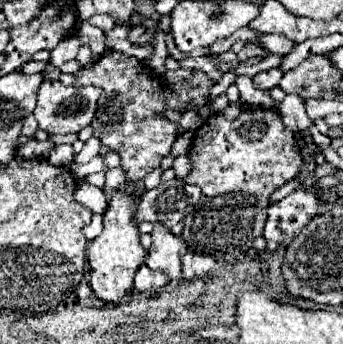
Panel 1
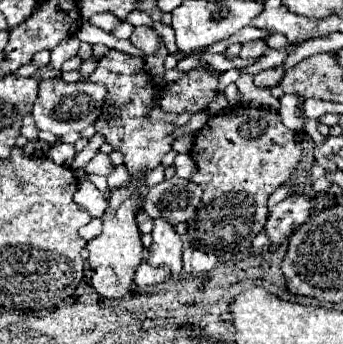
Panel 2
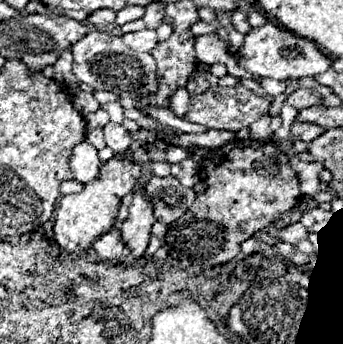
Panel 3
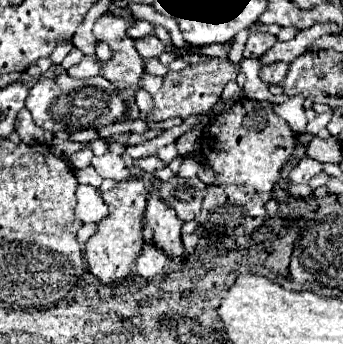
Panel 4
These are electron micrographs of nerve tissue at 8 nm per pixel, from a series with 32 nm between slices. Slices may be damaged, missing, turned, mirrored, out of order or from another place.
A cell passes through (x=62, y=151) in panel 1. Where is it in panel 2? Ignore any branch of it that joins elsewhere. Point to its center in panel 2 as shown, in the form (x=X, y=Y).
(x=62, y=154)

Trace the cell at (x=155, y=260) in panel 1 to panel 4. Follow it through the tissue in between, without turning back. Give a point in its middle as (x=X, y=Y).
(x=167, y=227)

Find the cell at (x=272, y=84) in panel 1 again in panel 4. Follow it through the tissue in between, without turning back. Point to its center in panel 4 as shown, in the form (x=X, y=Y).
(x=275, y=74)

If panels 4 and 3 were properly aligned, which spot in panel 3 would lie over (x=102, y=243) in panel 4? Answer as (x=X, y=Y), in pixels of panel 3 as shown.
(x=77, y=204)

